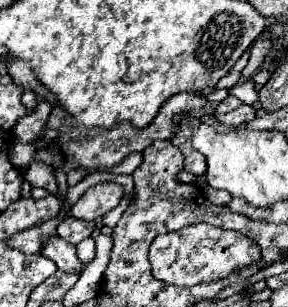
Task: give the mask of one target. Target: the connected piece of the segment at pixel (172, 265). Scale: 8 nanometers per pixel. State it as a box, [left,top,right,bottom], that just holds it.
[150,224,260,286]

